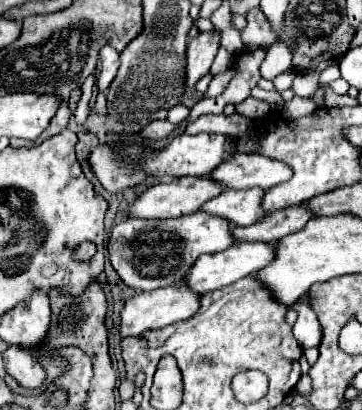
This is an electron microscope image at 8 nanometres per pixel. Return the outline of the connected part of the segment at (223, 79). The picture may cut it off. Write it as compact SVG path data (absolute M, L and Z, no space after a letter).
M236 65L234 67L230 67L230 69L226 69L224 73L220 73L220 75L216 75L214 79L212 79L212 83L210 83L210 87L208 87L208 91L204 93L206 97L218 97L226 87L228 87L228 83L230 83L230 79L236 75Z

